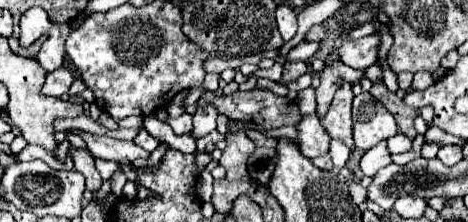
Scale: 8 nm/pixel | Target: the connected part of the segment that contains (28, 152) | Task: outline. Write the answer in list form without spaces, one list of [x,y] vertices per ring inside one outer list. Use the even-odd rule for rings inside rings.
[[[28,144],[24,150],[16,154],[17,161],[29,161],[34,159],[41,159],[51,166],[53,170],[71,170],[73,168],[73,160],[70,155],[66,156],[64,164],[56,161],[49,152],[37,145]]]

